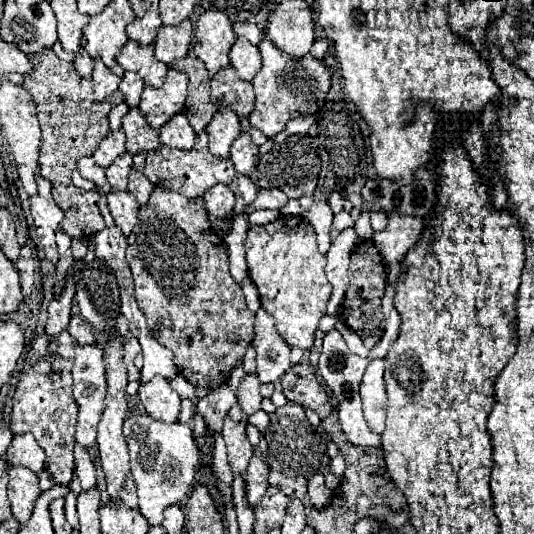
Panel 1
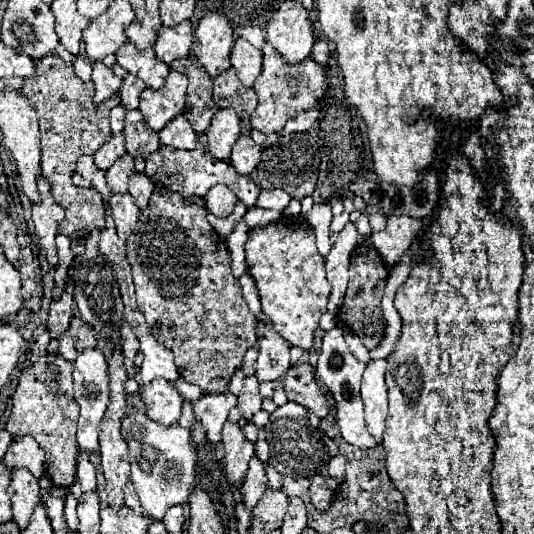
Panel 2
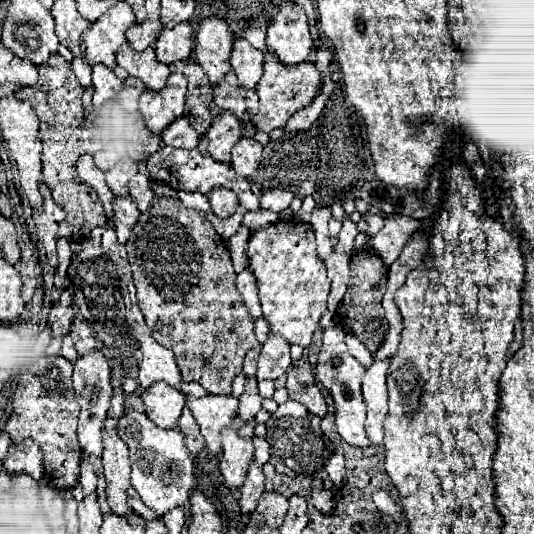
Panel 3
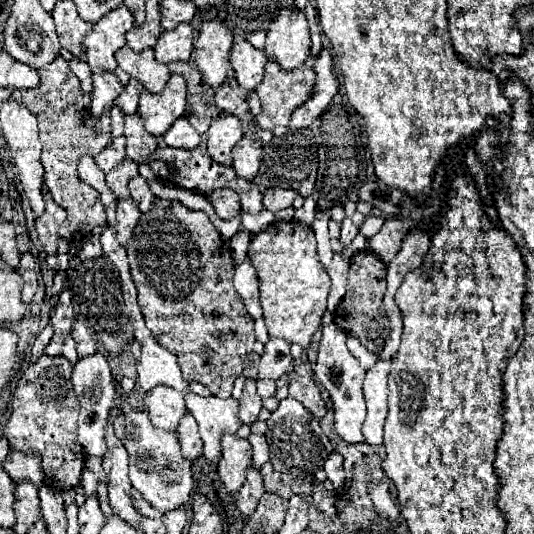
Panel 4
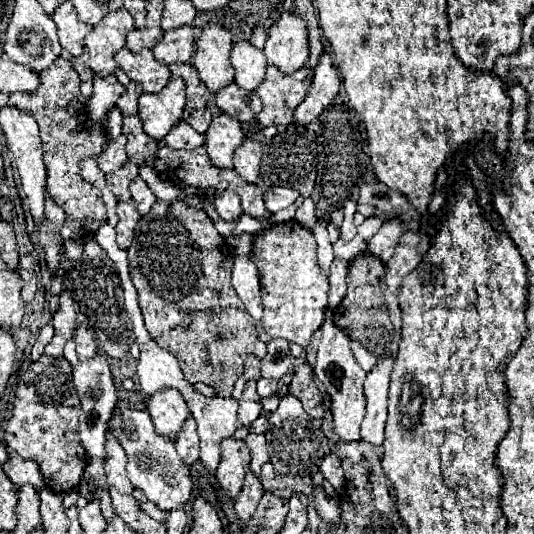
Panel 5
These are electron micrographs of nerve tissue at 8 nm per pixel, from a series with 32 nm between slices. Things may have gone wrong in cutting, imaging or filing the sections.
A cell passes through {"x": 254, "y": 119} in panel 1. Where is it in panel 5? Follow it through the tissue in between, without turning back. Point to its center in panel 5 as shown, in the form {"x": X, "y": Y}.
{"x": 282, "y": 93}

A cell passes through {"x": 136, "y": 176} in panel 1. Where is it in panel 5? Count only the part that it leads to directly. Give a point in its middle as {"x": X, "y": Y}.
{"x": 144, "y": 199}

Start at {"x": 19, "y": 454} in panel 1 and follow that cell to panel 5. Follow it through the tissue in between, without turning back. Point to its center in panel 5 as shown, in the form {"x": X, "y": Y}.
{"x": 21, "y": 471}

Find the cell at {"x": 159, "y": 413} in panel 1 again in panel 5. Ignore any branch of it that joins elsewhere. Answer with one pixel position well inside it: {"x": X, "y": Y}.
{"x": 167, "y": 407}

